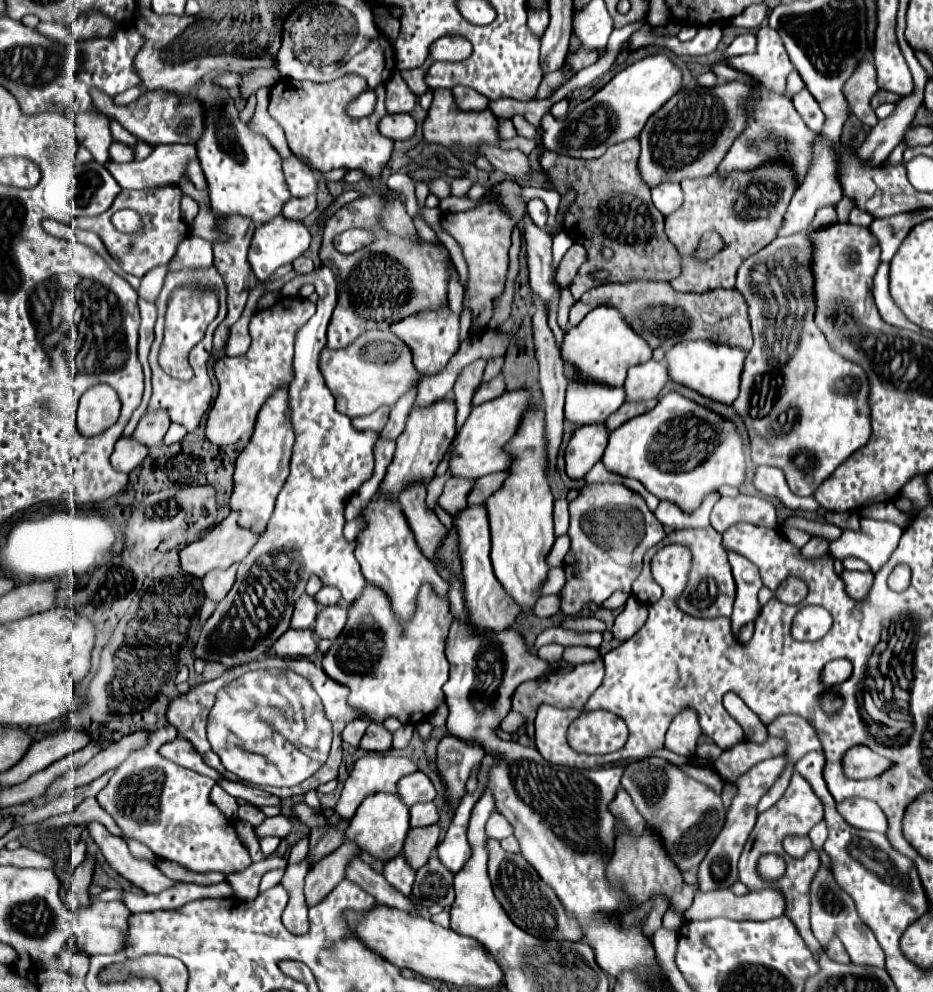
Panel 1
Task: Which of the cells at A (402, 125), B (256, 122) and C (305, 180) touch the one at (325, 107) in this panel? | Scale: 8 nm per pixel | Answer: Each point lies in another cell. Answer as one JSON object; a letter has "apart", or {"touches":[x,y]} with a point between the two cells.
{"A":{"touches":[382,132]},"B":{"touches":[278,123]},"C":{"touches":[314,170]}}

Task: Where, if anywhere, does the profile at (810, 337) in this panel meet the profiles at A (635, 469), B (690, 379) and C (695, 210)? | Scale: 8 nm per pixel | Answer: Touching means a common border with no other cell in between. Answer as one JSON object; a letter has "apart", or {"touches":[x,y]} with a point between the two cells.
{"A":{"touches":[749,456]},"B":{"touches":[741,377]},"C":{"touches":[748,258]}}

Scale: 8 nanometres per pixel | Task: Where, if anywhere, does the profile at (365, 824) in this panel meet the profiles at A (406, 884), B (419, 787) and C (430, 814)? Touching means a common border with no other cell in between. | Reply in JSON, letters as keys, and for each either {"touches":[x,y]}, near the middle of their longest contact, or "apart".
{"A":{"touches":[393,856]},"B":{"touches":[403,799]},"C":{"touches":[409,817]}}

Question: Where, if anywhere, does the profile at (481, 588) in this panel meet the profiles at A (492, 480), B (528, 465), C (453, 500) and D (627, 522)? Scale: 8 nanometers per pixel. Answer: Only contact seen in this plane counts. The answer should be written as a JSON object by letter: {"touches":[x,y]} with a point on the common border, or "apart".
{"A":{"touches":[475,504]},"B":{"touches":[491,562]},"C":{"touches":[459,510]},"D":"apart"}

